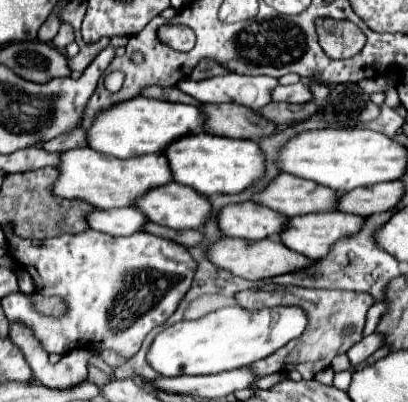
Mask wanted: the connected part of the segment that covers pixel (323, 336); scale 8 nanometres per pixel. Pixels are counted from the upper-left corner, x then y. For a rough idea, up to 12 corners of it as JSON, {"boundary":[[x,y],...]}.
{"boundary":[[304,287],[248,289],[246,309],[300,305],[308,327],[252,363],[258,377],[304,379],[362,341],[370,295]]}

